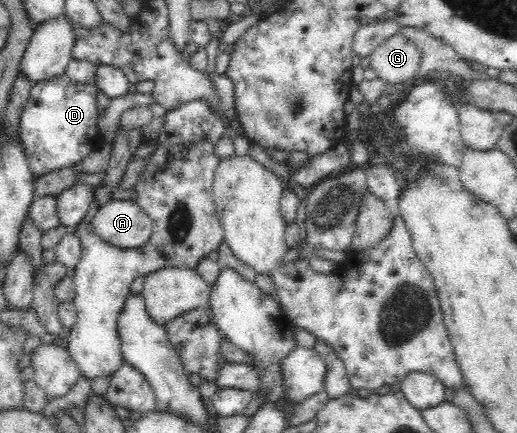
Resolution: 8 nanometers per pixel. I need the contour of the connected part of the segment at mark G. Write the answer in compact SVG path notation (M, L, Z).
M402 33L390 36L369 54L369 67L389 85L402 84L414 78L421 66L420 48Z

